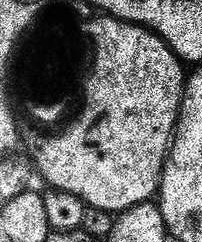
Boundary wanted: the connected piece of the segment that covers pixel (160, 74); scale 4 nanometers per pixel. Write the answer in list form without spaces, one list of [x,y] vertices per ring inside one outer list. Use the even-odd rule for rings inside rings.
[[[100,16],[92,18],[96,26],[92,26],[92,38],[96,38],[96,74],[92,74],[92,86],[88,86],[88,110],[84,110],[84,118],[80,118],[80,126],[76,130],[68,130],[64,138],[56,138],[56,142],[48,142],[44,146],[44,154],[40,154],[40,165],[36,168],[39,176],[45,178],[51,189],[61,190],[70,196],[78,196],[78,200],[84,202],[85,207],[96,210],[105,210],[111,216],[119,216],[124,211],[134,208],[143,202],[153,201],[160,189],[160,177],[164,175],[164,165],[168,162],[168,152],[172,148],[172,140],[176,137],[176,121],[180,118],[180,105],[184,99],[184,87],[186,85],[186,66],[180,61],[180,57],[169,48],[168,45],[156,35],[153,30],[144,26],[136,26],[133,22],[123,22],[120,18],[111,18],[103,22]]]

